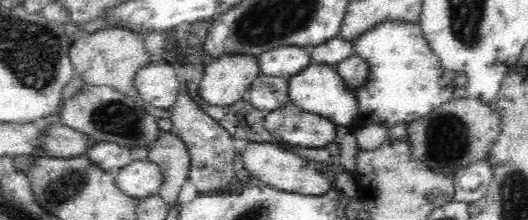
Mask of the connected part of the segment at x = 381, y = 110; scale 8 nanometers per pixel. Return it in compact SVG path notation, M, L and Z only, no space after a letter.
M384 21L383 24L375 25L375 28L368 29L362 33L362 36L358 36L354 40L353 48L354 54L368 63L366 82L360 88L353 88L354 96L357 97L357 112L360 114L357 122L352 124L353 132L364 128L366 124L380 124L388 129L402 122L409 125L410 122L430 114L444 102L450 102L453 99L452 92L455 86L452 82L457 73L446 70L441 65L438 56L430 50L419 22Z

